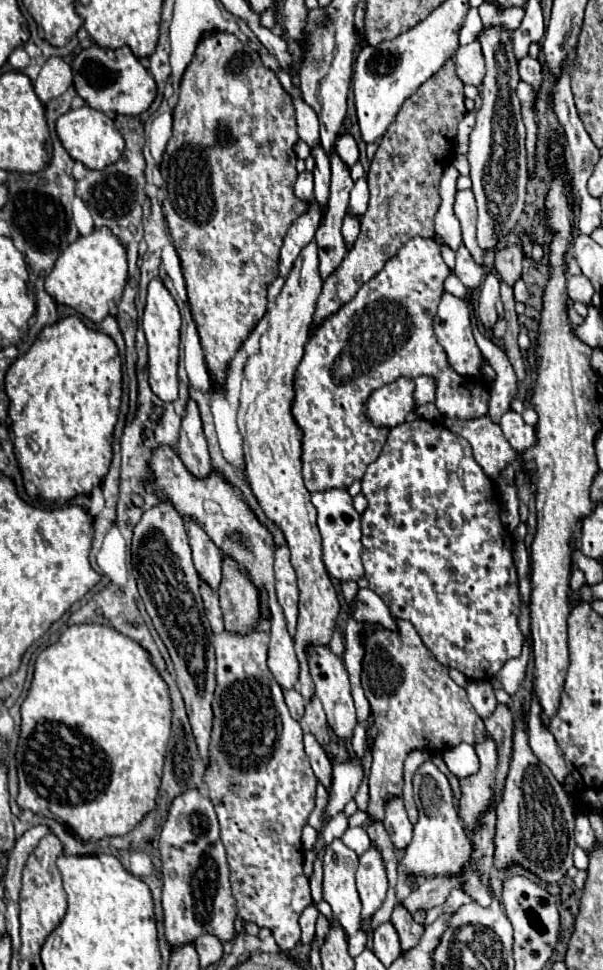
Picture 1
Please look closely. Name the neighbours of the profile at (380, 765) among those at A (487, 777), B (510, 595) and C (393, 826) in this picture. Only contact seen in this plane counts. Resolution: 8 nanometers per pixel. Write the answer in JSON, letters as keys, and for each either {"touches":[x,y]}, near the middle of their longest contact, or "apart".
{"A":{"touches":[480,741]},"B":{"touches":[422,641]},"C":{"touches":[386,803]}}

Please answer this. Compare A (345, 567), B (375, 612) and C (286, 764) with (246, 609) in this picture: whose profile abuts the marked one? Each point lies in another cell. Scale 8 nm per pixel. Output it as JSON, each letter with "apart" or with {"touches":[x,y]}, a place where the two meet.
{"A":"apart","B":"apart","C":{"touches":[254,623]}}

